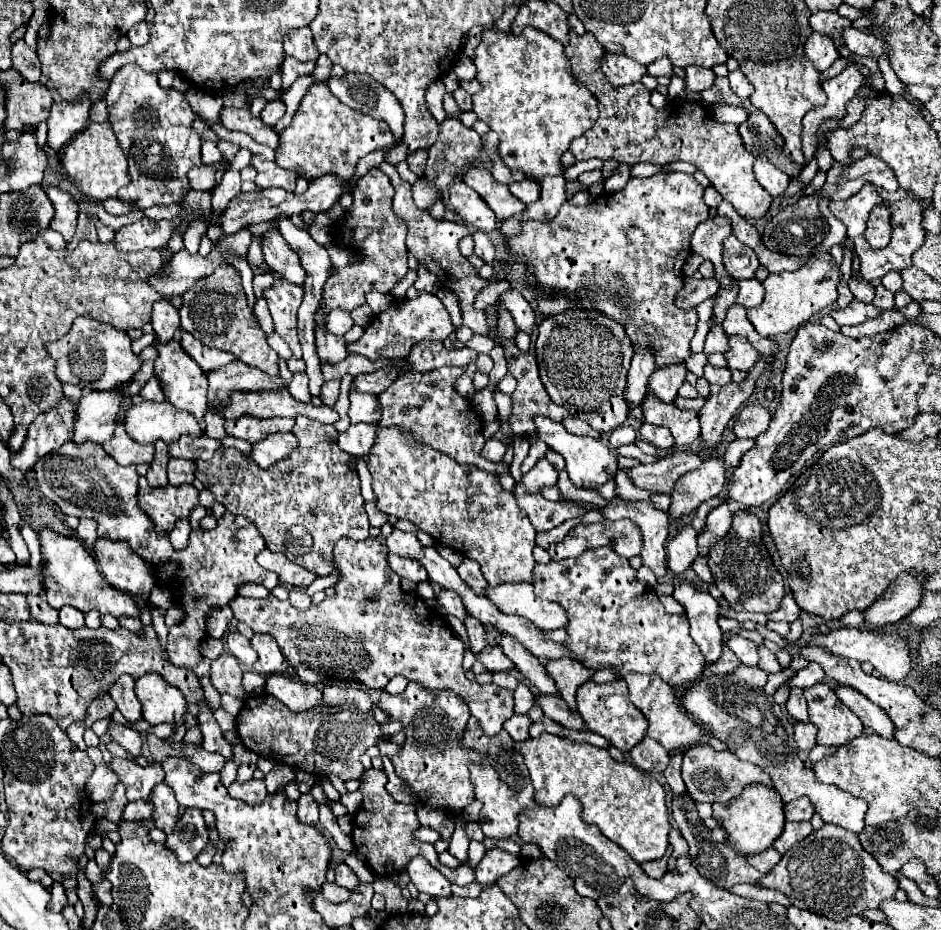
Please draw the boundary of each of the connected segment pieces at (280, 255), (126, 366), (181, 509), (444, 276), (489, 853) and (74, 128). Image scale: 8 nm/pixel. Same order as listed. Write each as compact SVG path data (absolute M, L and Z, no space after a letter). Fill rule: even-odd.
M270 230L270 232L264 234L262 250L264 250L266 264L274 272L284 276L292 284L298 284L298 286L304 284L306 270L302 268L302 264L298 260L298 254L288 246L288 242L282 238L282 234L278 230Z
M80 316L74 320L70 332L56 342L46 344L50 356L56 360L56 376L62 384L76 384L84 394L92 390L114 390L132 380L140 370L142 360L132 352L132 340L126 332L112 328L92 316Z
M140 476L138 502L140 508L154 520L156 532L170 532L176 520L188 518L190 510L198 506L198 490L192 484L166 484L162 488L152 488L146 478Z
M382 162L380 170L390 178L396 194L394 194L394 212L408 224L408 238L406 238L406 248L408 252L412 252L418 262L424 262L426 268L430 272L434 272L440 280L442 288L454 290L460 298L460 306L462 306L462 314L464 314L464 326L468 326L474 334L482 334L488 336L486 332L486 316L482 316L482 310L474 308L474 298L478 296L478 292L488 284L488 280L482 280L478 276L478 272L470 266L470 262L462 256L458 242L468 236L468 228L466 224L458 224L458 222L448 222L448 220L434 220L428 212L422 212L420 208L416 208L412 196L410 196L410 184L404 182L398 172L396 166Z
M490 848L486 850L482 862L476 868L476 882L480 882L482 886L494 884L498 880L498 876L504 876L506 872L514 870L516 864L520 864L520 858L512 856L506 850L500 848Z
M90 100L82 102L56 102L48 118L48 148L58 152L70 138L74 138L88 124Z

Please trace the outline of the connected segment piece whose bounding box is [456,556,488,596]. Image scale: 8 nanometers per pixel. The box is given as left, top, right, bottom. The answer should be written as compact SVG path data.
M464 556L462 562L460 562L460 566L458 566L456 570L458 570L460 578L462 578L476 594L486 596L484 590L486 590L488 584L486 584L486 580L484 580L484 576L482 576L482 572L480 572L480 564L476 564L476 560Z

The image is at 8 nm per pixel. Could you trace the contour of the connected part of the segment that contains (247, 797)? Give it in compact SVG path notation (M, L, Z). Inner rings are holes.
M248 780L248 782L232 782L230 788L228 788L230 796L232 798L238 798L238 800L244 800L246 804L258 804L266 798L266 786L264 786L264 780Z

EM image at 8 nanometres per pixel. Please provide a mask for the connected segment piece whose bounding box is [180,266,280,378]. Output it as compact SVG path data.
M234 266L216 268L210 276L198 280L188 292L182 294L184 304L180 310L182 328L192 332L202 344L234 354L248 366L254 366L268 376L278 376L278 354L268 346L266 334L262 332L256 316L248 308L246 294L242 290L240 272Z

